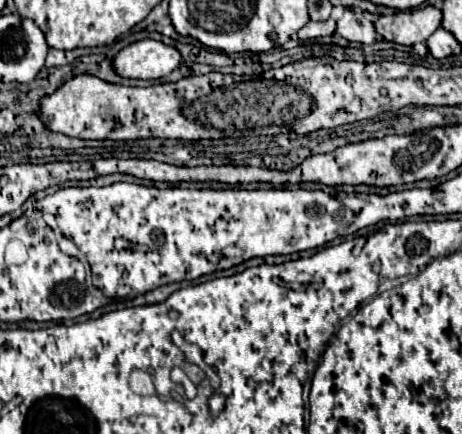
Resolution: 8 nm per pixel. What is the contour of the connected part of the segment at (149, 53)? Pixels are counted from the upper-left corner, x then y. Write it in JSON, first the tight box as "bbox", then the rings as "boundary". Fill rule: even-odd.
{"bbox":[113,39,183,79],"boundary":[[[143,39],[121,49],[113,59],[113,69],[121,77],[159,79],[177,69],[181,61],[183,57],[175,47],[155,39]]]}

